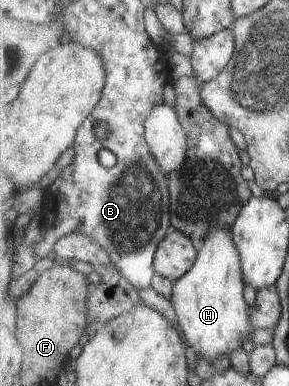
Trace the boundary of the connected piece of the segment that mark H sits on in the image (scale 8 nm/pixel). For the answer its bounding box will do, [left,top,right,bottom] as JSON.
[171,224,252,363]

